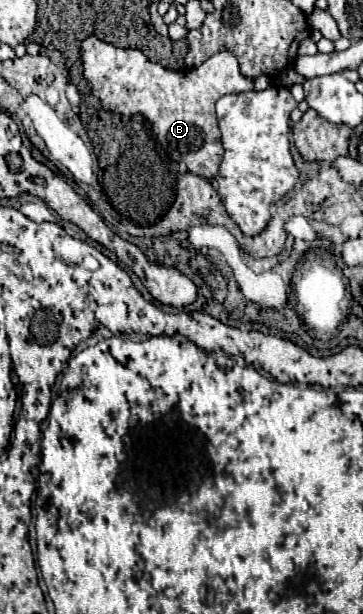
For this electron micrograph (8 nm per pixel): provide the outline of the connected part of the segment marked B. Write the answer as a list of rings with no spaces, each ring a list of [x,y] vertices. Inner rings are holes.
[[[96,36],[86,38],[80,46],[80,52],[82,52],[82,62],[84,62],[84,78],[90,82],[92,94],[96,98],[100,98],[100,102],[106,110],[126,114],[126,116],[142,114],[152,124],[152,130],[154,130],[160,146],[170,154],[172,160],[184,162],[188,166],[188,172],[194,172],[208,180],[212,180],[216,176],[224,150],[222,150],[222,142],[220,142],[220,130],[218,130],[218,122],[216,122],[214,104],[218,98],[226,96],[226,94],[240,94],[240,92],[254,88],[254,80],[240,72],[240,64],[230,50],[224,48],[218,54],[212,54],[210,58],[206,58],[204,64],[186,68],[180,72],[148,62],[148,58],[140,50],[132,50],[132,48],[122,50],[112,44],[100,42]]]

